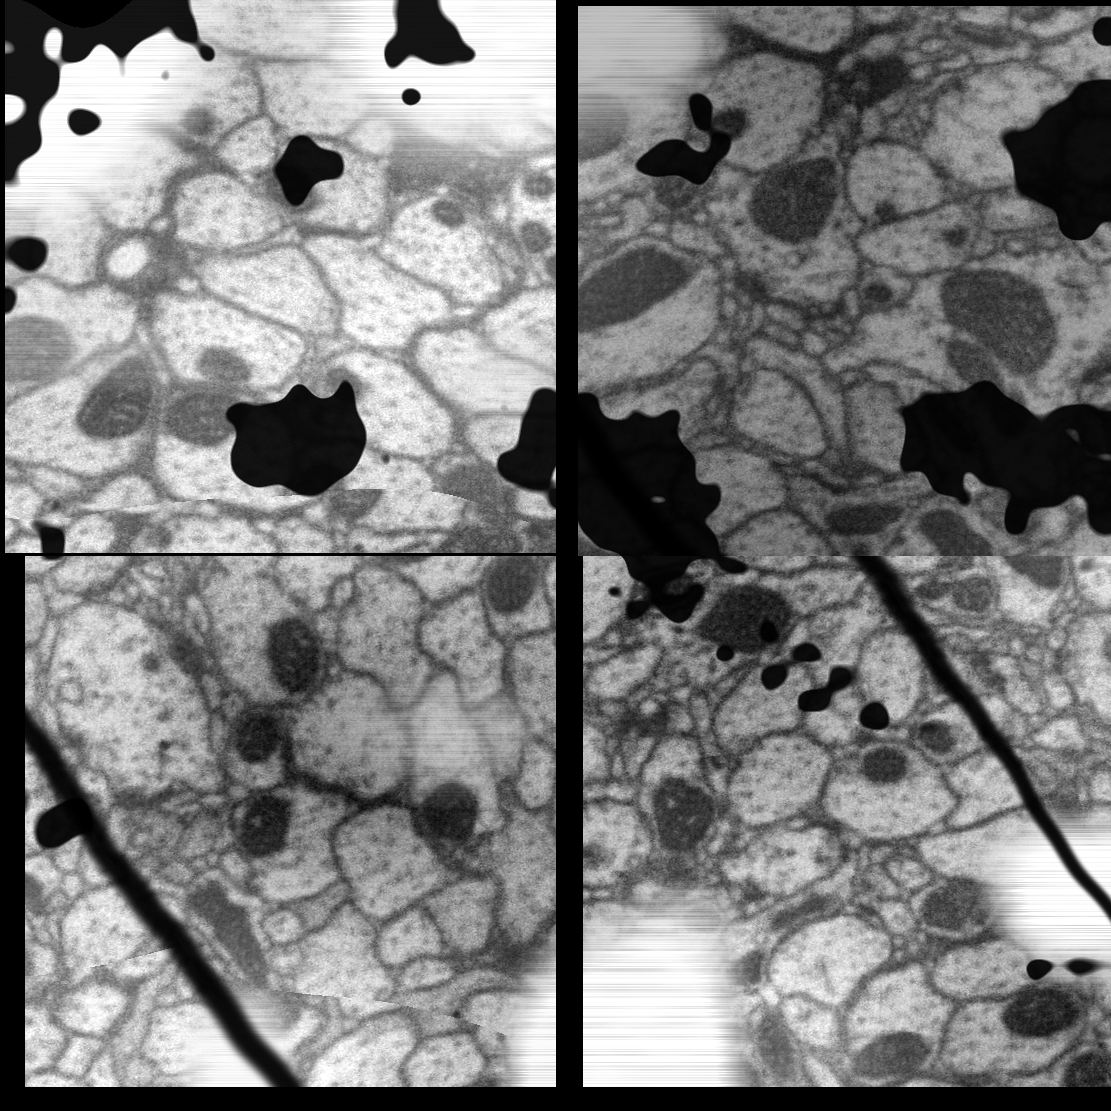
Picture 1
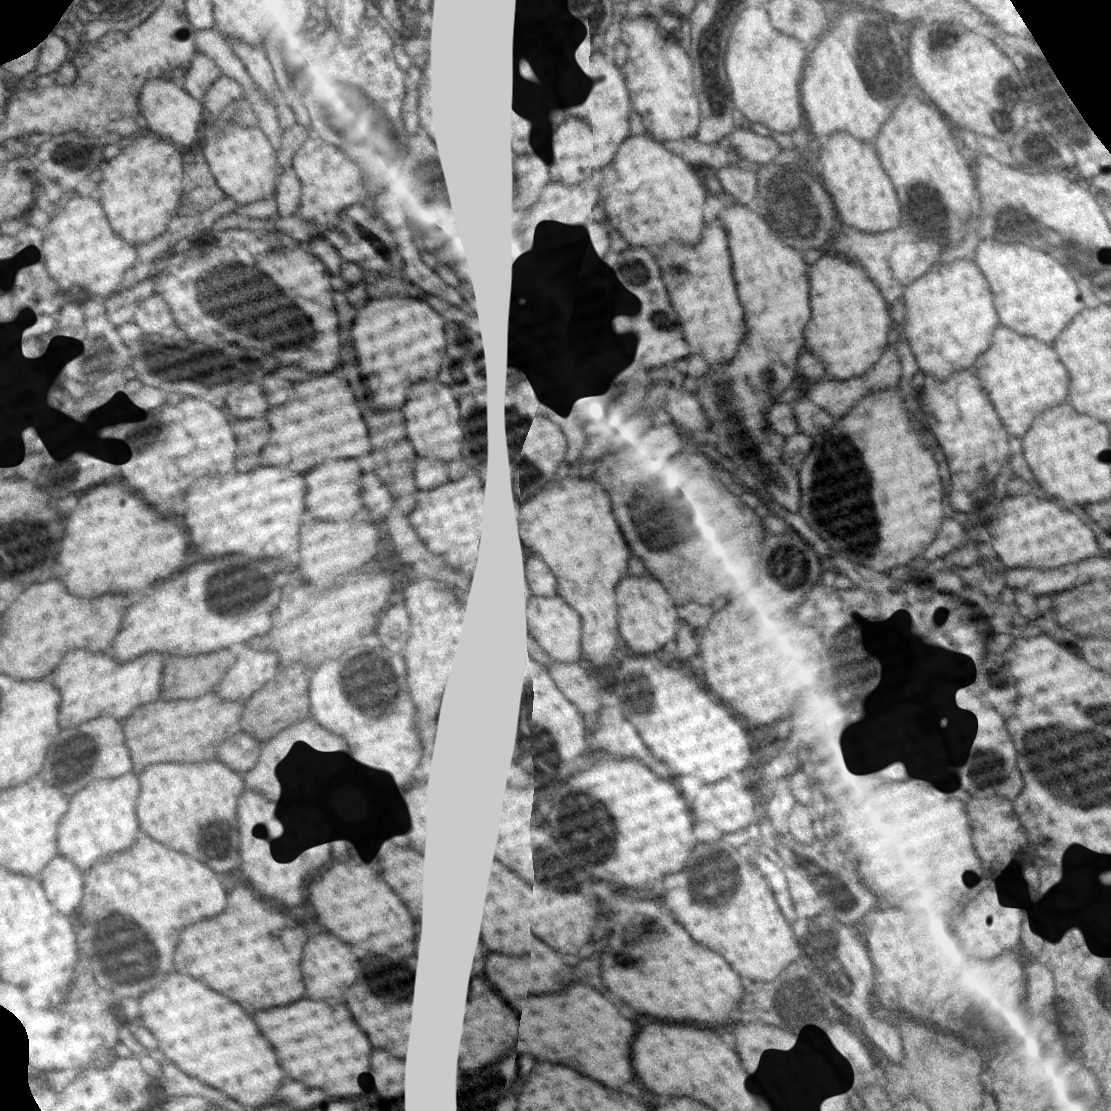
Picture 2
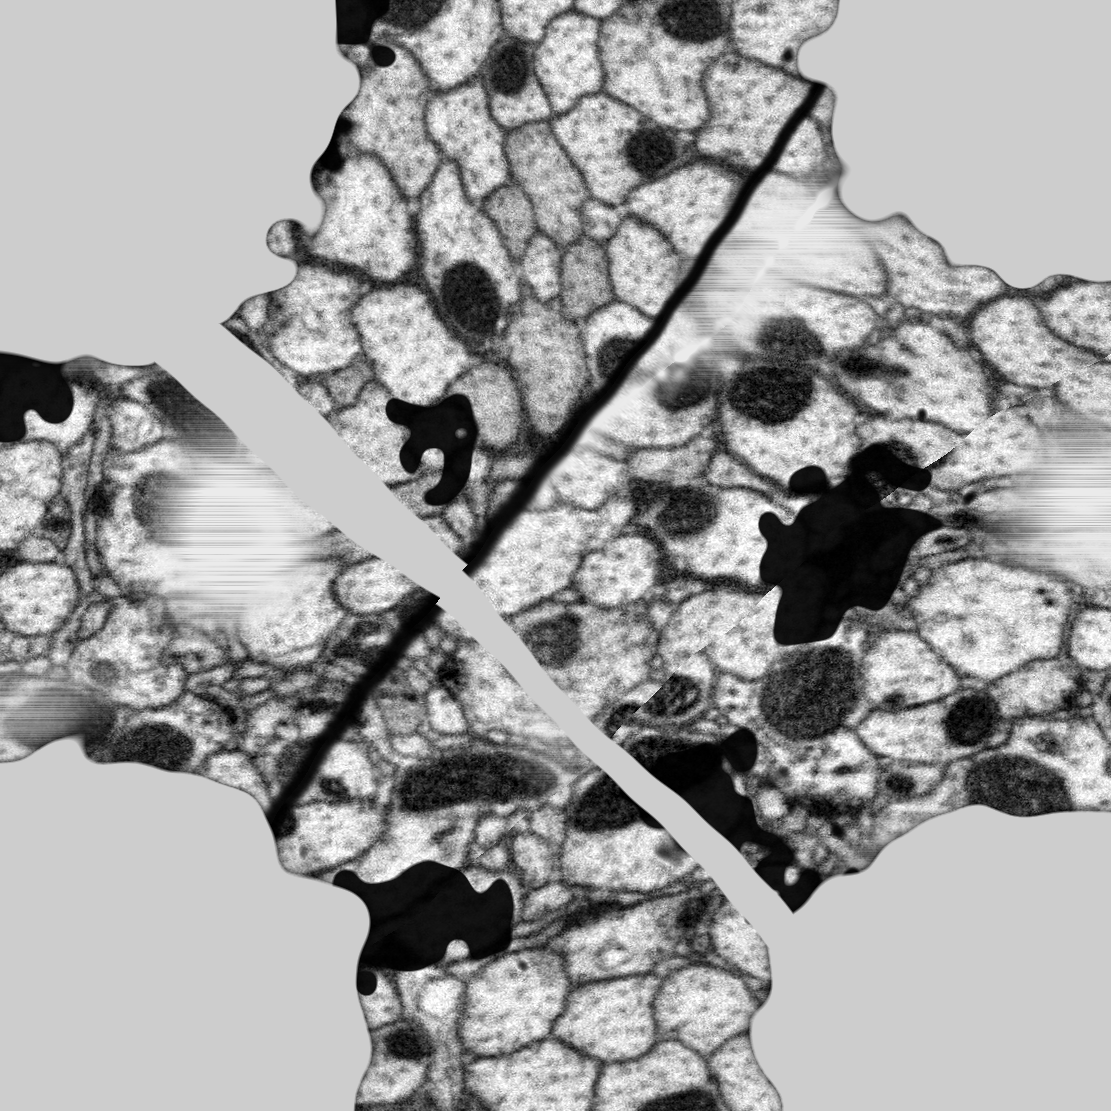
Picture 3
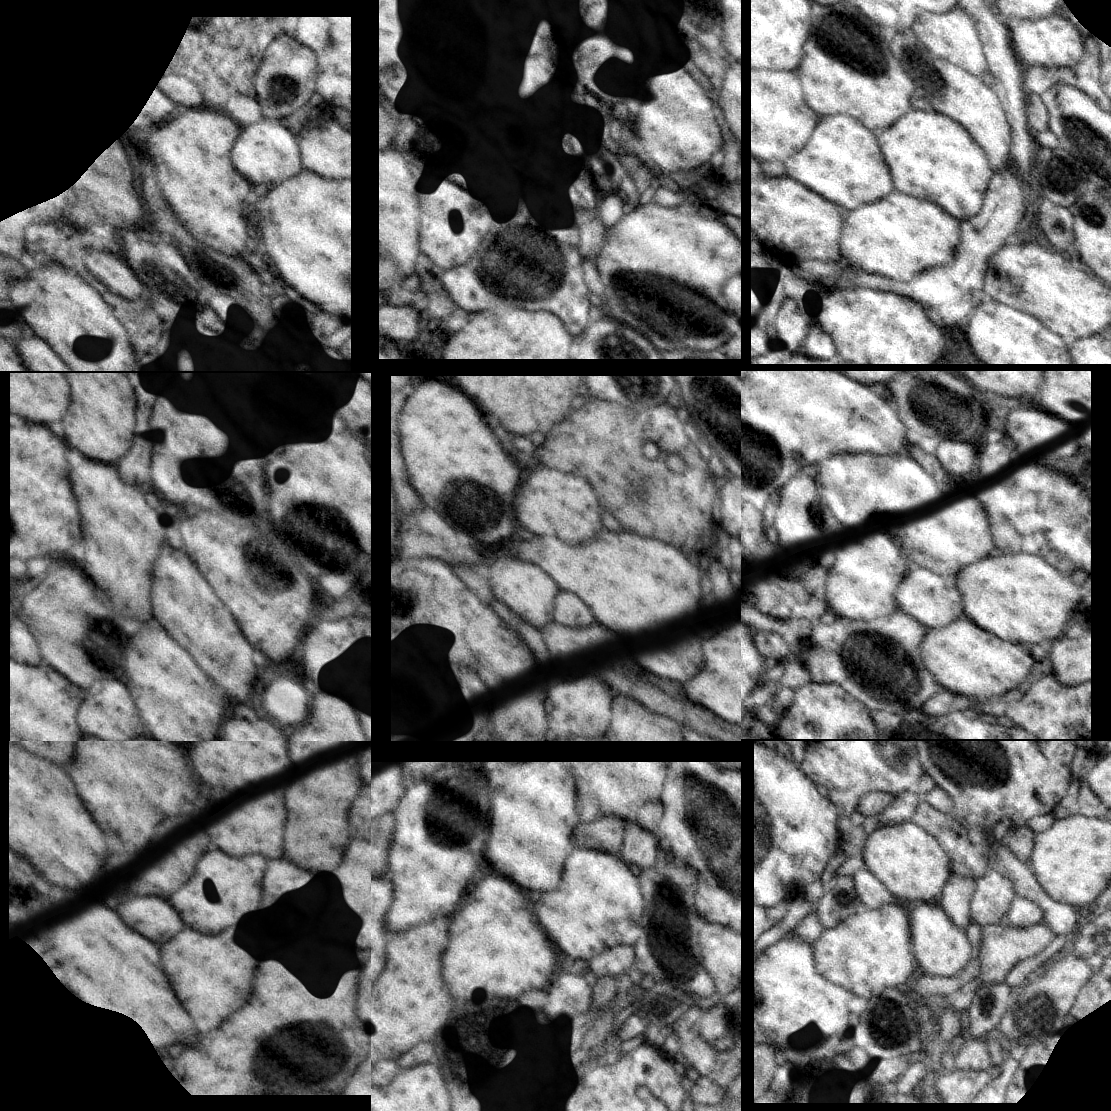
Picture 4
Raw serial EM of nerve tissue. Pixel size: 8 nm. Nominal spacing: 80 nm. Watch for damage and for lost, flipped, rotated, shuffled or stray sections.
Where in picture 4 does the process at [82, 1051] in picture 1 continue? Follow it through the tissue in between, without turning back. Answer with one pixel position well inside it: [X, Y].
[994, 891]

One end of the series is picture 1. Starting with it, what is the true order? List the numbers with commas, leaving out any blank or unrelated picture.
1, 2, 3, 4

